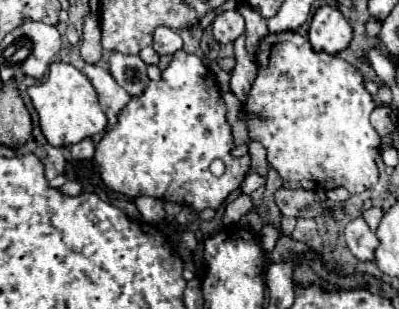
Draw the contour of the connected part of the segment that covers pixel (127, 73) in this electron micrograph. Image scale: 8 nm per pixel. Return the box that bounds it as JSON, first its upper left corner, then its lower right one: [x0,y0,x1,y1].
[110,52,148,96]

